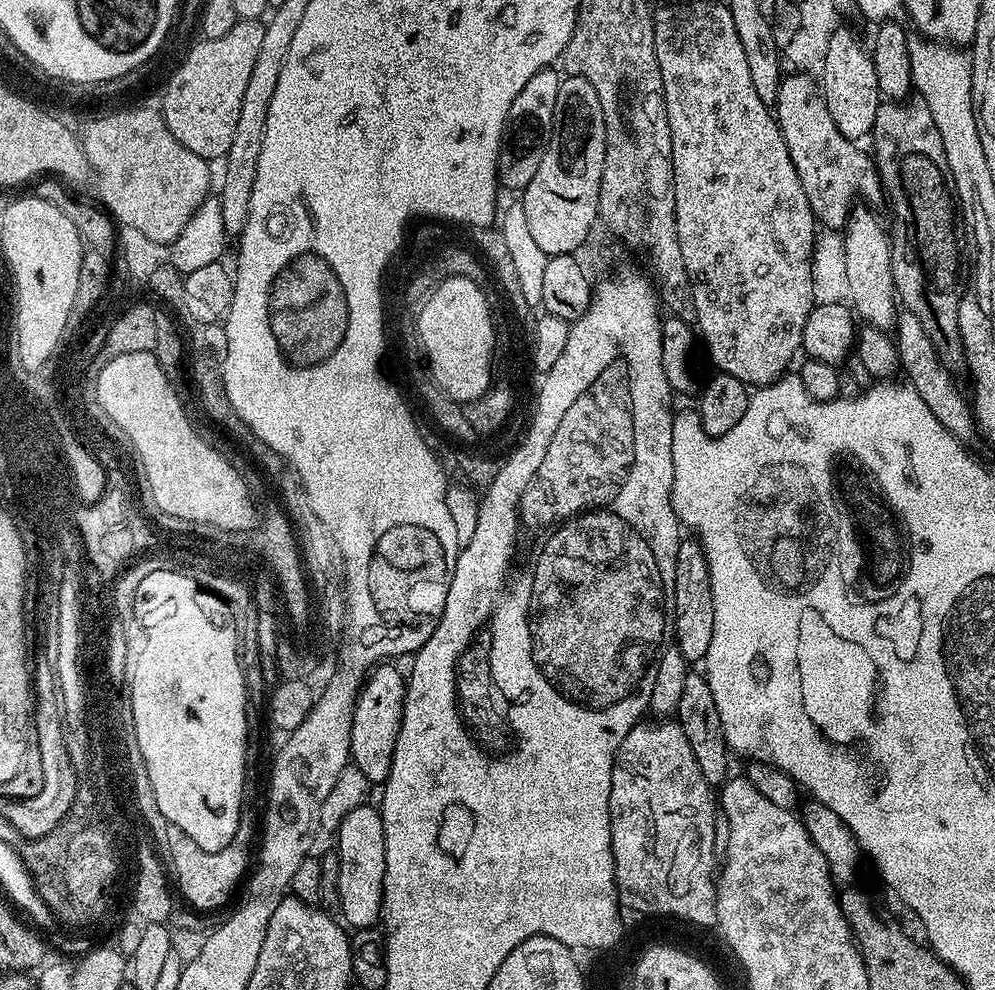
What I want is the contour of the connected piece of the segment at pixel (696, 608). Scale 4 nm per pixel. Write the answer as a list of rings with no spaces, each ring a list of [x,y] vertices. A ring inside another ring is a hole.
[[[692,538],[681,539],[678,546],[678,558],[674,566],[674,610],[674,646],[690,662],[703,661],[706,650],[710,650],[710,638],[714,638],[714,598],[704,552]]]

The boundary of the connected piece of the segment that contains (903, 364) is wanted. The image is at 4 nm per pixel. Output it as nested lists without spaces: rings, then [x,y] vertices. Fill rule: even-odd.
[[[901,311],[896,318],[894,329],[894,339],[896,341],[896,352],[900,356],[900,368],[905,372],[907,383],[926,402],[930,409],[930,414],[950,430],[950,434],[961,442],[968,442],[973,435],[977,435],[976,417],[972,415],[970,400],[967,395],[960,393],[960,388],[956,385],[957,377],[948,371],[948,368],[938,358],[934,350],[934,342],[926,335],[926,330],[922,327],[922,322],[912,312]]]

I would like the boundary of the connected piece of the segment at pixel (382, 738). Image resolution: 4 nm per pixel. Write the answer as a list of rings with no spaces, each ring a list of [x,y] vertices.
[[[381,662],[369,671],[356,697],[352,725],[350,726],[350,764],[366,774],[369,785],[383,784],[394,762],[394,748],[402,726],[406,676],[395,668],[395,663]]]

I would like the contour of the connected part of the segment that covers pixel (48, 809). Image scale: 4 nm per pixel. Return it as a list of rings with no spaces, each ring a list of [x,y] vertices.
[[[44,700],[44,712],[34,712],[34,732],[40,735],[38,746],[42,750],[42,790],[34,794],[34,798],[26,798],[22,806],[22,835],[29,841],[49,833],[64,808],[68,807],[72,798],[73,778],[69,771],[65,729],[62,727],[62,714],[52,708],[52,700]]]

